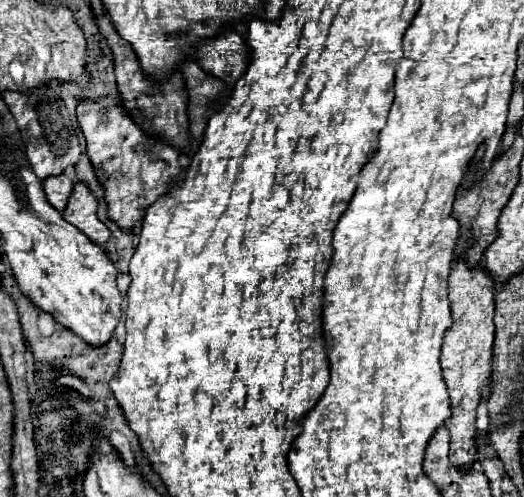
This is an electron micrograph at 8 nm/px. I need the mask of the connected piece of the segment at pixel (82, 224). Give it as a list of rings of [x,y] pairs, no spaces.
[[[75,183],[75,189],[71,193],[71,199],[67,203],[67,209],[63,211],[65,221],[75,225],[79,231],[83,231],[91,241],[97,245],[105,245],[111,237],[111,231],[97,219],[97,199],[91,195],[91,191],[85,187],[85,183]]]

